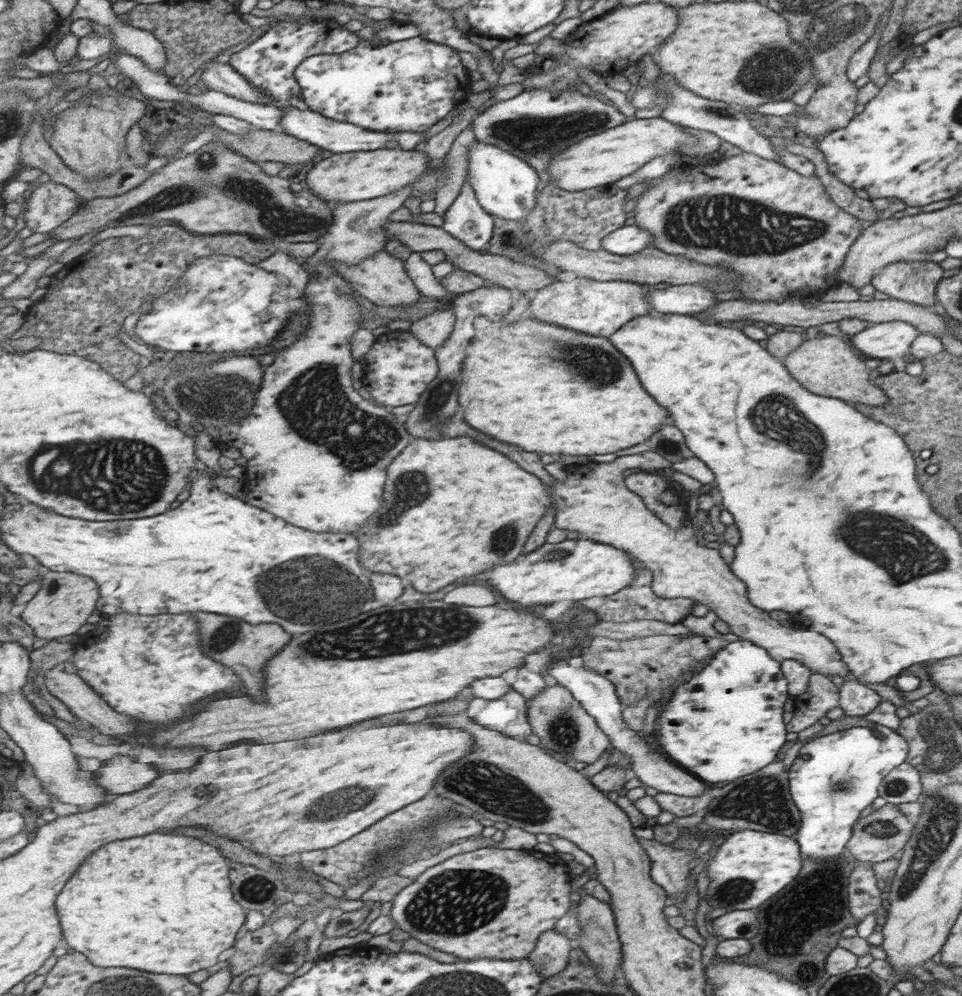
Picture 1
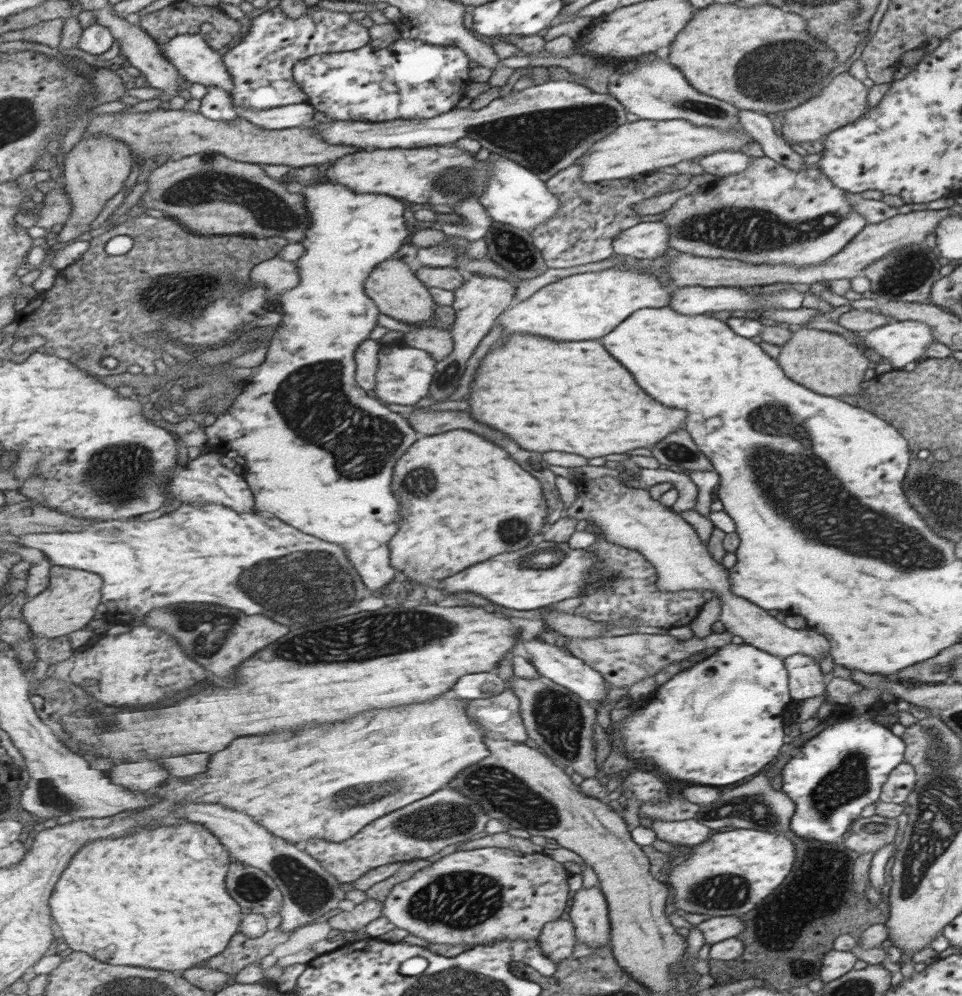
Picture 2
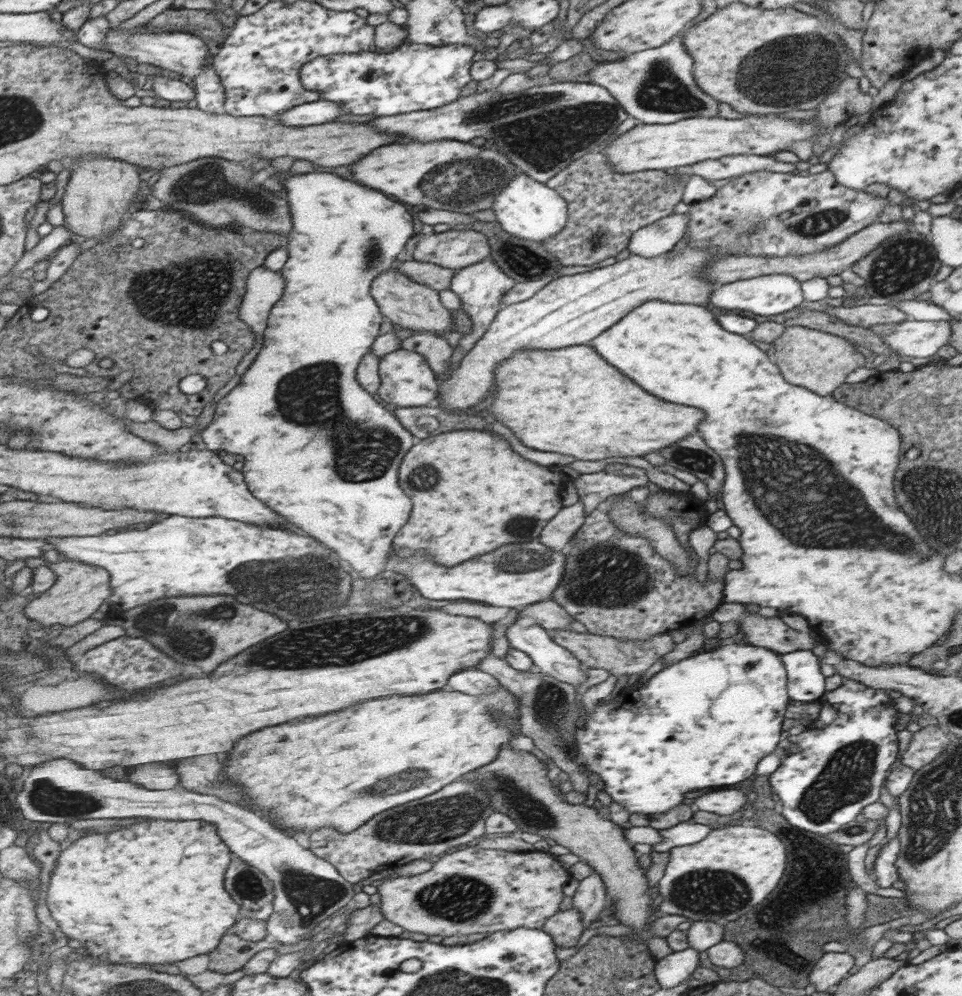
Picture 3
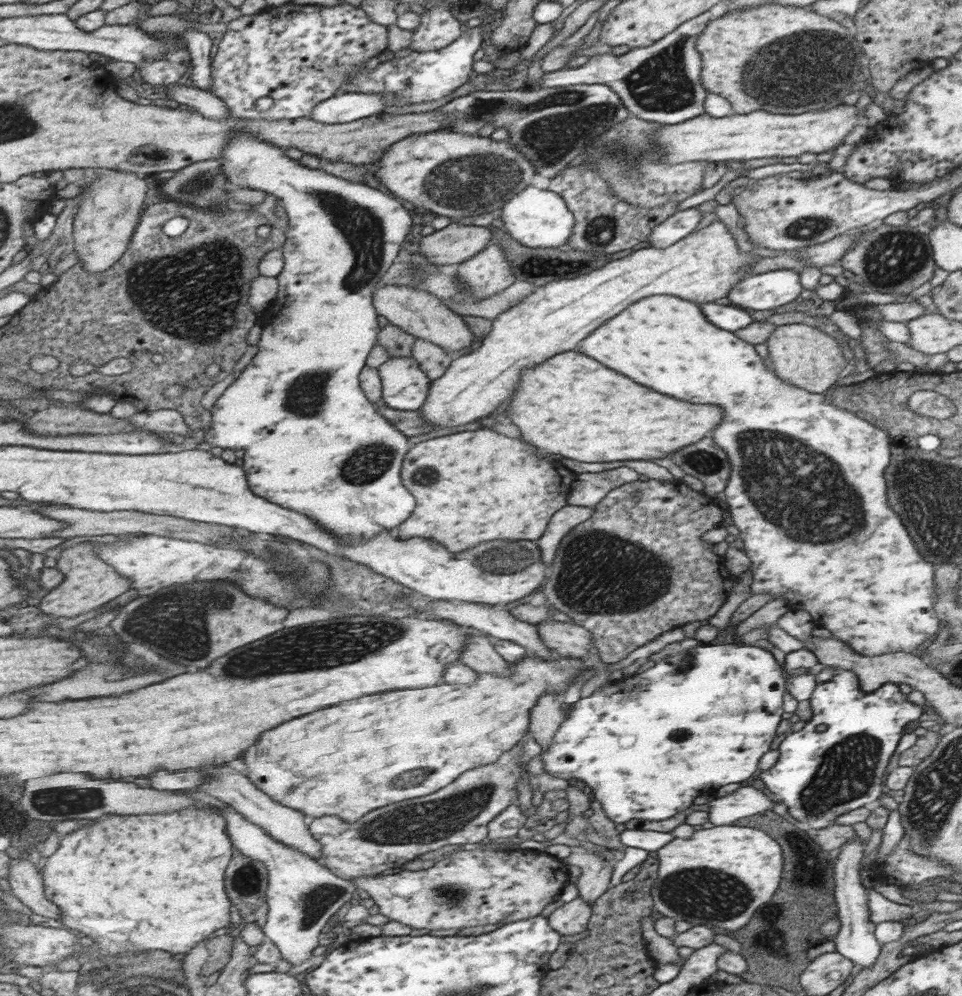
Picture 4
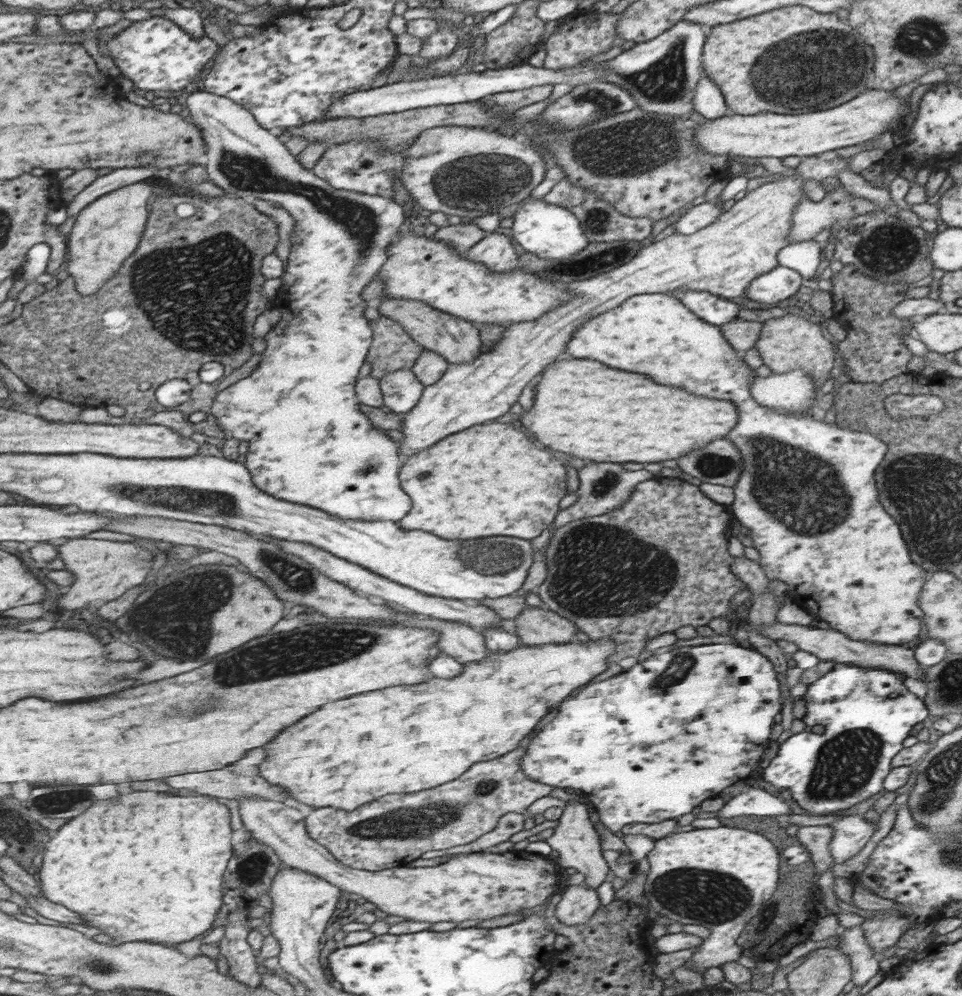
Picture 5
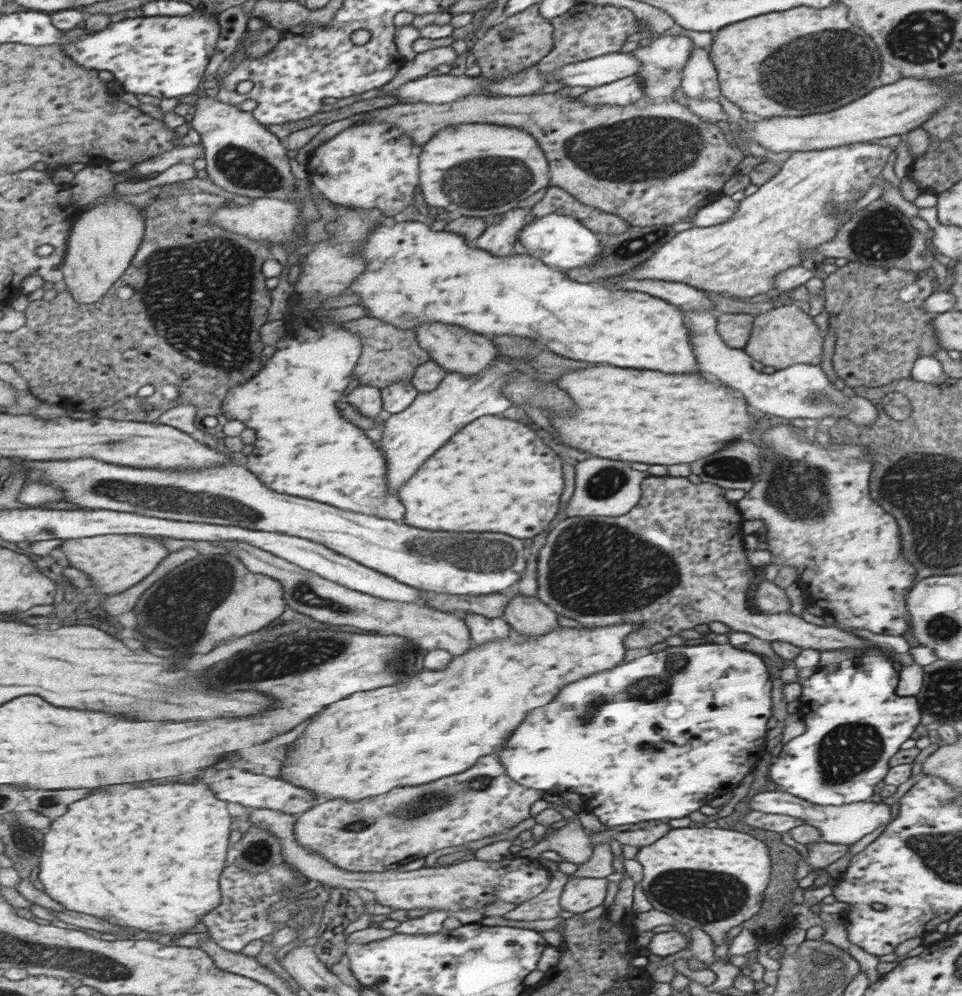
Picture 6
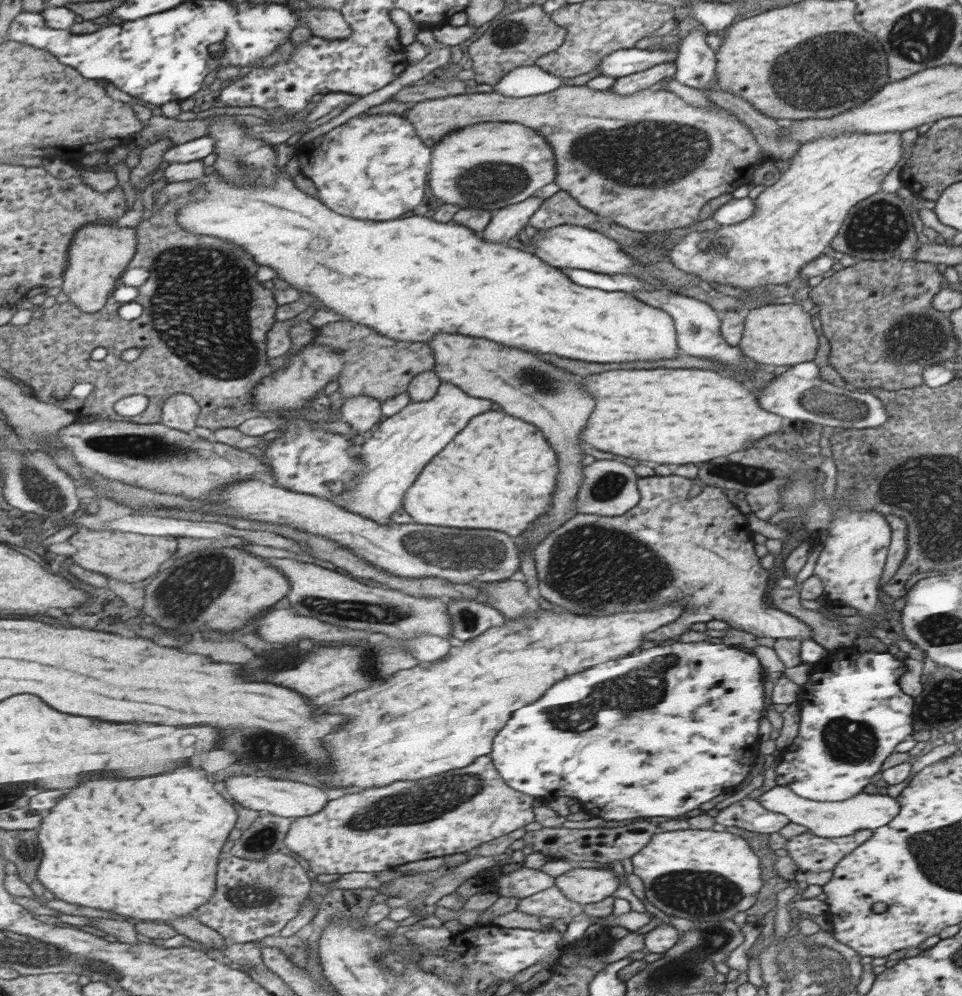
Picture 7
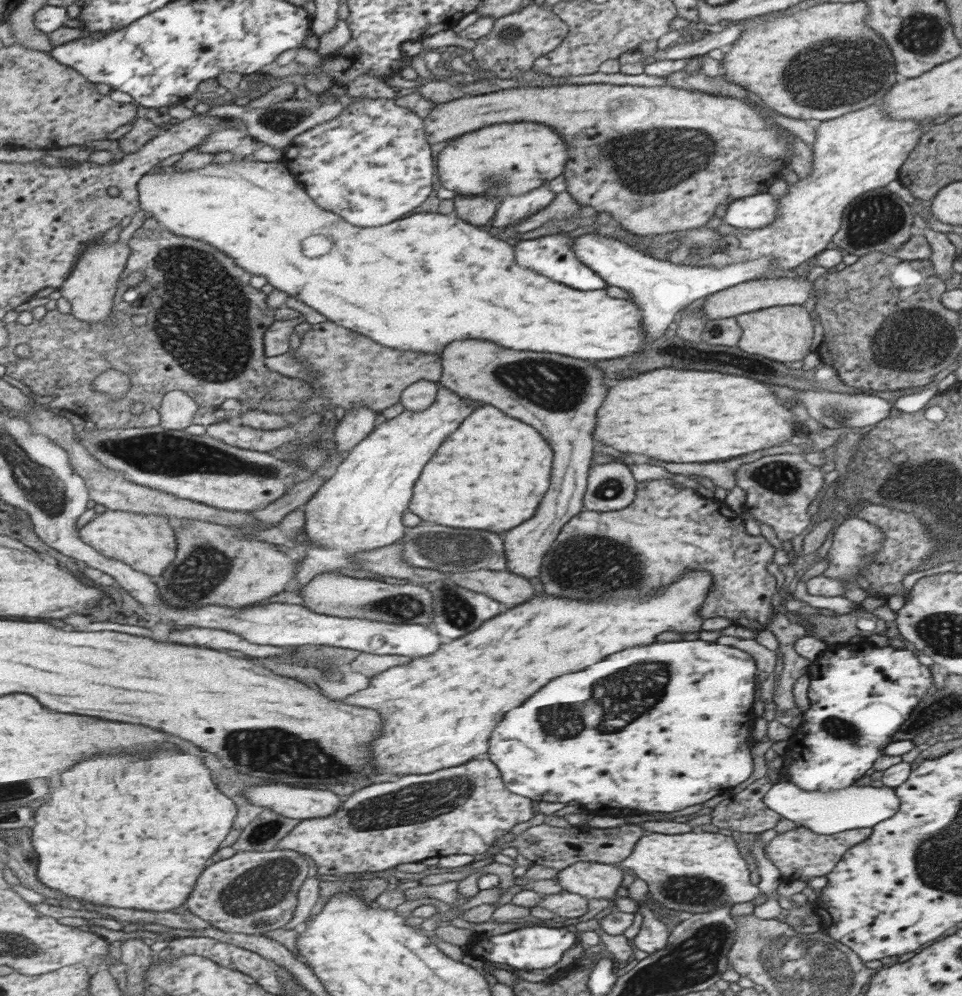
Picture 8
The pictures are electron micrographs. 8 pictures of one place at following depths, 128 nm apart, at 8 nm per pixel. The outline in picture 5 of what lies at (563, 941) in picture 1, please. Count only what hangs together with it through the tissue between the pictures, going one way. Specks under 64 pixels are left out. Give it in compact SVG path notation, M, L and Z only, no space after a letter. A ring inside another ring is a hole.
M583 884L565 887L561 899L554 907L555 916L552 921L579 926L585 924L600 906L597 890Z

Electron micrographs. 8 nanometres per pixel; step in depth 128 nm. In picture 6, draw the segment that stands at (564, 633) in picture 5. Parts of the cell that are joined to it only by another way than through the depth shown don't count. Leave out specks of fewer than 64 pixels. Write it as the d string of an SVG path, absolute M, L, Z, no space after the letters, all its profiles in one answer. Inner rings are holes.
M519 593L508 597L508 604L501 617L516 633L539 636L559 627L555 616L556 612L541 603L537 596L525 597Z

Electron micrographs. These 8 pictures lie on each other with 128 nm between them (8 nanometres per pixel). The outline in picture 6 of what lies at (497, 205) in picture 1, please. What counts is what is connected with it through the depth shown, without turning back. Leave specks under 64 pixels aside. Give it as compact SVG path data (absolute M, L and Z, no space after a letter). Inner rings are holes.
M561 213L547 214L527 222L518 232L518 241L529 256L559 270L585 267L603 258L601 237L576 218Z

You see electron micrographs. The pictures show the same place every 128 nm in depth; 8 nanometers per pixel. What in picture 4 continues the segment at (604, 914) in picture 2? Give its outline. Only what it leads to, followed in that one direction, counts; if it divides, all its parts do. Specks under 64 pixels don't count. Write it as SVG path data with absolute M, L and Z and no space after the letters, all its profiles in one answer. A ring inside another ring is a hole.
M572 851L565 858L565 864L573 865L581 870L577 878L577 894L584 898L585 902L593 904L596 899L600 899L604 892L609 890L609 876L611 876L611 866L601 860L595 854L583 852L583 854L573 854Z

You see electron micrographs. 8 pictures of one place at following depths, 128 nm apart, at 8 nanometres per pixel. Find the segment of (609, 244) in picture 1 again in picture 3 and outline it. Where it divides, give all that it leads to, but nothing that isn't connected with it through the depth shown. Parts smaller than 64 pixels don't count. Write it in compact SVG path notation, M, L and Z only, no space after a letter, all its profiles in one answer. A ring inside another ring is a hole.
M671 213L631 233L626 244L630 254L656 257L670 251L682 238L687 224L685 213Z

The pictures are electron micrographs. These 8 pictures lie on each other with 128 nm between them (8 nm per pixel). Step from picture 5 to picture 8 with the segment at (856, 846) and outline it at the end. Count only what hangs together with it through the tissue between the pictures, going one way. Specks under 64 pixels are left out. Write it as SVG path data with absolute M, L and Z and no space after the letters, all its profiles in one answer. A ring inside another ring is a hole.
M780 779L767 789L762 801L768 809L779 816L821 835L852 831L855 828L865 832L870 831L877 823L895 815L900 806L900 799L895 790L878 783L868 786L851 785L835 792L818 790L807 792L799 785Z

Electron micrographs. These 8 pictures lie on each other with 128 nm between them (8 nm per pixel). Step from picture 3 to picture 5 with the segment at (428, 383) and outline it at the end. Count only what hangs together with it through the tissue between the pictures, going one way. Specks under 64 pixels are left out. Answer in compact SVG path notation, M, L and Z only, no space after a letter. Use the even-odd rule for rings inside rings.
M411 369L388 372L378 380L379 389L382 395L382 405L387 407L391 412L401 416L412 411L419 403L425 386L416 379L415 373Z

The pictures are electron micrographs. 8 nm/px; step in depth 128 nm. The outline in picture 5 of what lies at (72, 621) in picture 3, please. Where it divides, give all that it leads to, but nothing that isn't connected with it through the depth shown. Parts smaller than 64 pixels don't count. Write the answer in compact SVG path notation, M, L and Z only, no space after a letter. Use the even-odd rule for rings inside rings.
M77 538L58 546L57 552L65 568L77 576L68 592L58 598L56 606L61 610L77 610L86 604L117 600L131 588L143 584L153 564L153 554L149 550L128 542Z

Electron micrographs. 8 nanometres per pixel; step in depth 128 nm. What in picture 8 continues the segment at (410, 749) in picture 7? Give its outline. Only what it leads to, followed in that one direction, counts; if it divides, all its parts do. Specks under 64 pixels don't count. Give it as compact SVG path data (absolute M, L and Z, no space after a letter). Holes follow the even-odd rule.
M688 570L682 576L681 580L661 590L661 594L643 600L583 602L553 598L547 594L533 595L527 602L481 622L475 630L449 643L441 643L431 654L413 658L405 665L393 666L373 676L367 688L349 696L345 702L361 708L377 708L381 720L385 720L385 732L381 732L377 744L373 744L374 774L419 775L459 767L477 754L487 752L487 738L503 714L519 706L551 678L577 672L613 652L625 650L627 646L651 644L659 632L697 632L701 626L697 608L707 598L712 575L706 570Z

